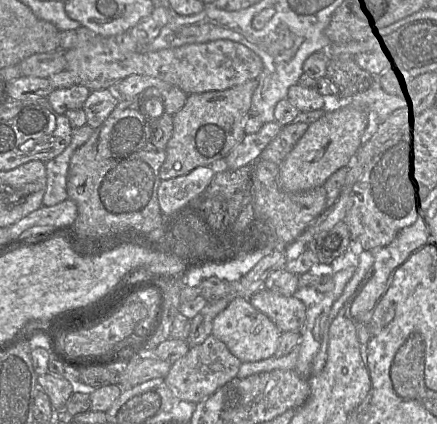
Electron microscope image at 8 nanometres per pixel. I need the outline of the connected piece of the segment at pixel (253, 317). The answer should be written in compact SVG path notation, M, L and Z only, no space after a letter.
M237 297L213 319L212 335L222 341L242 363L246 363L273 357L278 348L281 331L247 299Z

